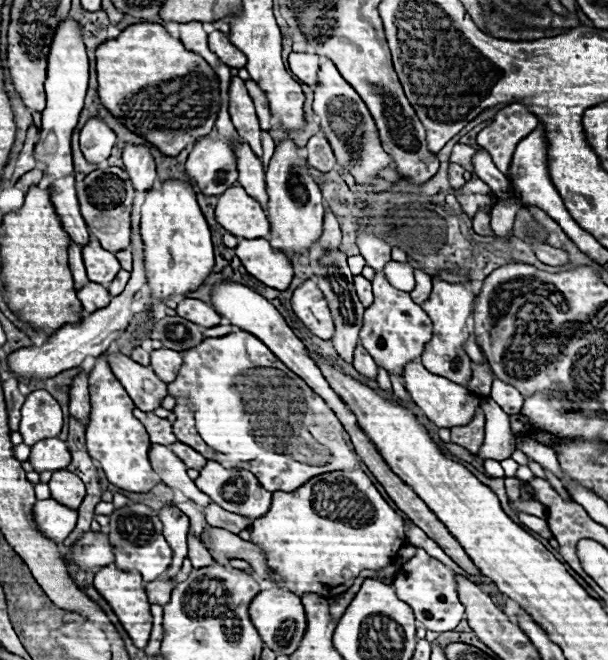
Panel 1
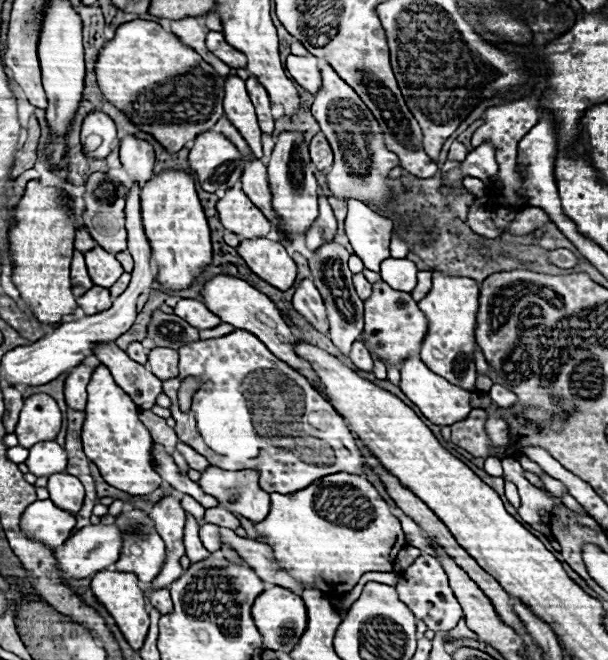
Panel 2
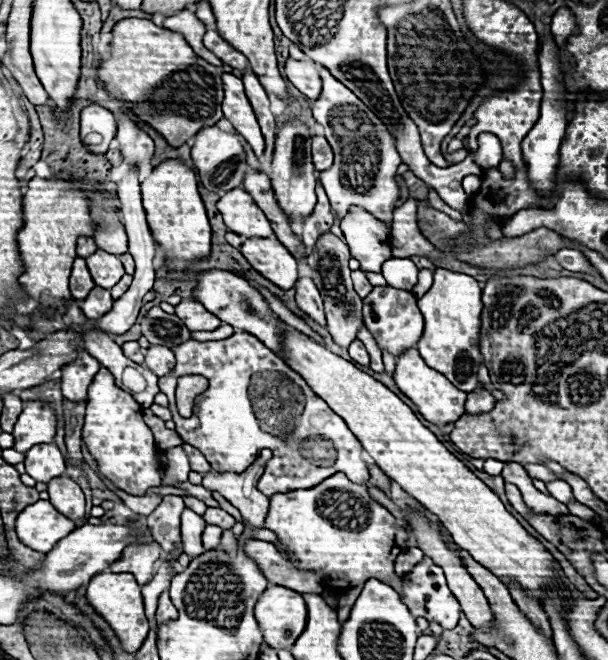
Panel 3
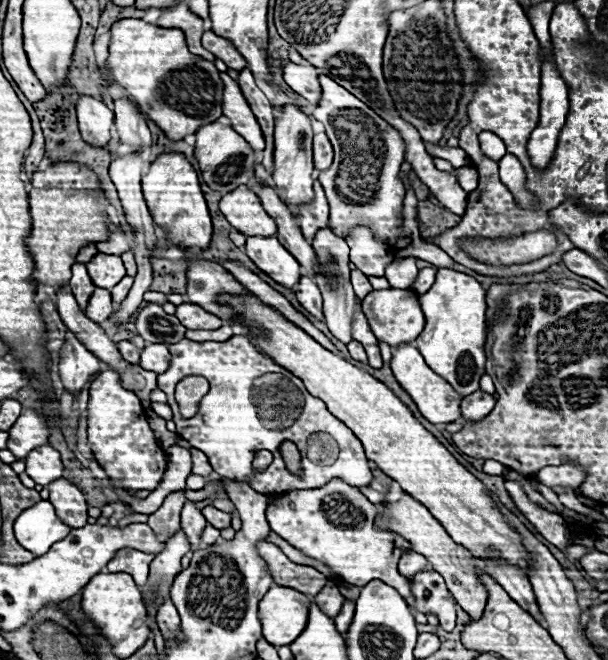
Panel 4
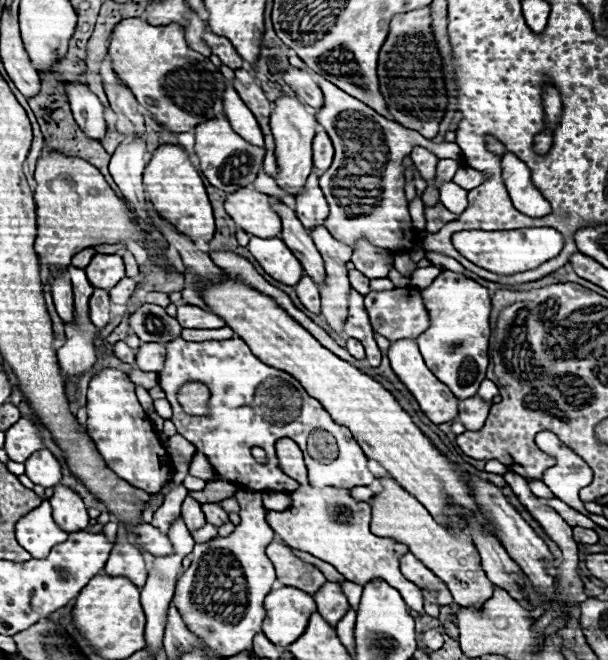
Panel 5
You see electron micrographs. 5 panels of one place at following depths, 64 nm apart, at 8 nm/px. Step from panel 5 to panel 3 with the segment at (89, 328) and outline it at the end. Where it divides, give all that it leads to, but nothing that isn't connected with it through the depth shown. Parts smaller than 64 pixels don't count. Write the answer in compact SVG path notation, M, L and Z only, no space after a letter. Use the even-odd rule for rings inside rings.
M76 258L72 274L70 274L70 294L72 294L72 298L84 300L92 288L94 288L94 284L92 284L92 276L88 274L86 262ZM78 348L76 360L62 366L62 394L68 400L82 400L86 398L86 390L94 378L94 374L100 370L100 362L84 348Z

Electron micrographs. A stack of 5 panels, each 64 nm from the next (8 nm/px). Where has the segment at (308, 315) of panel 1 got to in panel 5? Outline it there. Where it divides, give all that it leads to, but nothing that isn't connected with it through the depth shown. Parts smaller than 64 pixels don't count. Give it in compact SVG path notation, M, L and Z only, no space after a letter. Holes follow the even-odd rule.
M304 276L298 284L296 284L296 292L300 302L314 314L320 312L320 294L318 294L318 286L312 282L310 276Z

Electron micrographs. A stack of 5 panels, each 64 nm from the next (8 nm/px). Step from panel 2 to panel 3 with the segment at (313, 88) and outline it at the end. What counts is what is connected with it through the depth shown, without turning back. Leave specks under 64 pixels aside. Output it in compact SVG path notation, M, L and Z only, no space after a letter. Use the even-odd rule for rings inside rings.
M288 60L286 66L286 78L292 86L296 86L306 98L316 100L320 96L320 76L316 70L316 64L312 60Z

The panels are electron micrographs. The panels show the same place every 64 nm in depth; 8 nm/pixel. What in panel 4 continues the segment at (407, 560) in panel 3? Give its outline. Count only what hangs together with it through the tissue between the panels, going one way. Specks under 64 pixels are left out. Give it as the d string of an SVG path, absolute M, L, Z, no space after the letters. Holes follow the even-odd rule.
M412 550L404 552L404 556L398 562L398 572L406 578L414 578L418 572L424 572L424 568L426 568L426 560Z

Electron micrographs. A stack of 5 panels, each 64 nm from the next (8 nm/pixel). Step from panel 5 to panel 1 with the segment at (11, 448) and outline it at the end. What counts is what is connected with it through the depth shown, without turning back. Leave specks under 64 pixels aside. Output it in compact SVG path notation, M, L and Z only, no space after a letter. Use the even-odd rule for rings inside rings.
M36 390L28 394L22 406L22 420L18 428L24 444L32 446L36 444L36 440L58 436L60 428L62 428L62 410L58 402L46 390Z

